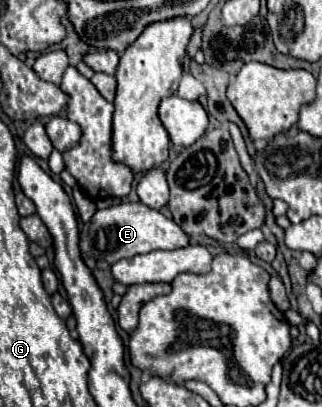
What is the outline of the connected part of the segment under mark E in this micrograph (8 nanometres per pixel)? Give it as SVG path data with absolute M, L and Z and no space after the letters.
M121 203L109 209L99 209L93 219L83 227L81 233L81 255L93 259L105 259L109 265L119 259L133 257L139 253L149 253L157 249L181 249L191 243L191 237L161 211L155 211L143 203Z

